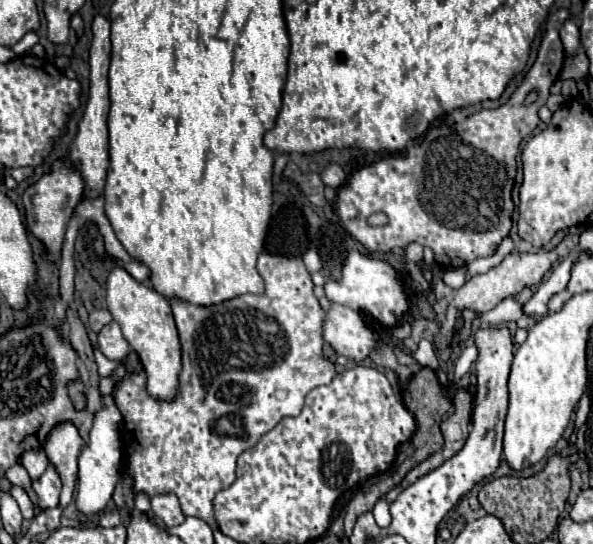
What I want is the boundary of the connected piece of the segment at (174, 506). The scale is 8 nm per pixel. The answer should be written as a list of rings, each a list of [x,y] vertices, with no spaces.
[[[160,493],[152,497],[152,511],[166,527],[174,527],[184,519],[178,497],[174,493]]]

